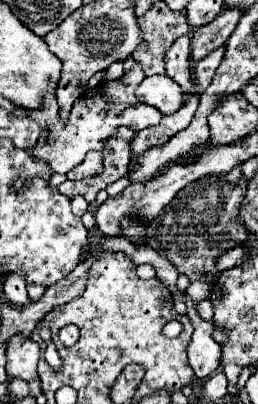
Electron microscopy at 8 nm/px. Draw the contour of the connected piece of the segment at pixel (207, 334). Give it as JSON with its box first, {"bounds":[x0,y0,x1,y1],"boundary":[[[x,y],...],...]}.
{"bounds":[186,297,222,379],"boundary":[[[186,297],[186,305],[188,305],[188,315],[192,319],[192,325],[194,325],[194,335],[192,335],[192,341],[188,345],[190,367],[194,369],[194,375],[198,379],[206,379],[220,367],[222,349],[212,339],[214,325],[200,319],[200,315],[196,313],[196,305],[188,297]]]}

